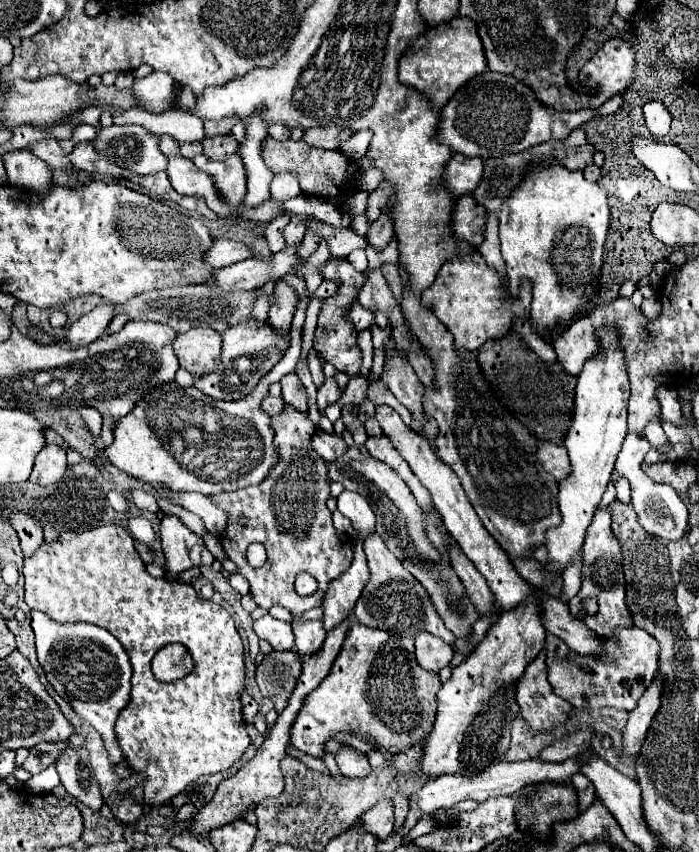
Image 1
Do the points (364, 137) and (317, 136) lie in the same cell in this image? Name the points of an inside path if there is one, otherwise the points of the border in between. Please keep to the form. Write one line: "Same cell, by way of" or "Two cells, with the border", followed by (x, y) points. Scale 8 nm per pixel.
Two cells, with the border (340, 150), (340, 147), (343, 144), (345, 144), (345, 142), (348, 141), (348, 139), (351, 139), (357, 133), (357, 130)

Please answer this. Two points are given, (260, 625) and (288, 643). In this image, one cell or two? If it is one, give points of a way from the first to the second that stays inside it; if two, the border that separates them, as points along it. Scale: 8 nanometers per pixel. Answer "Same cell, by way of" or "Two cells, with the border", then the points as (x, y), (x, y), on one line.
Same cell, by way of (279, 636)

